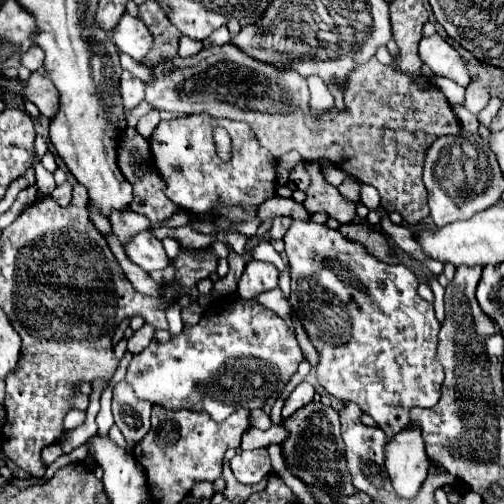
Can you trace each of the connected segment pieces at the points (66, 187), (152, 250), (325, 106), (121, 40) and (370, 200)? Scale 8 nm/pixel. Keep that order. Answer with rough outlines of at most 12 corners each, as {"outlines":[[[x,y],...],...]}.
{"outlines":[[[71,184],[57,186],[51,196],[57,204],[67,206],[71,202]],[[149,230],[125,244],[125,254],[145,272],[169,264],[161,240]],[[317,76],[307,78],[311,114],[319,118],[333,108],[329,88]],[[121,16],[113,40],[139,64],[153,44],[139,18]],[[363,184],[363,204],[369,210],[379,208],[379,194]]]}

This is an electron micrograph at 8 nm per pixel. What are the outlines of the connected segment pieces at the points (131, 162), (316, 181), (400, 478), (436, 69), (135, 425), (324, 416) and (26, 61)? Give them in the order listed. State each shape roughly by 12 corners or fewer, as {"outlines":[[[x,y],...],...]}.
{"outlines":[[[147,102],[125,112],[117,164],[133,186],[129,210],[151,230],[183,212],[165,196],[149,138],[135,130]],[[305,162],[311,176],[309,214],[323,212],[339,224],[351,224],[357,204],[331,186],[317,162]],[[419,426],[389,438],[397,496],[415,500],[429,468]],[[439,34],[421,40],[419,56],[433,74],[461,86],[469,64]],[[125,382],[113,390],[115,424],[135,446],[151,428],[151,404]],[[311,402],[283,420],[297,478],[355,494],[339,414]],[[37,44],[21,56],[31,72],[43,68],[43,50]]]}

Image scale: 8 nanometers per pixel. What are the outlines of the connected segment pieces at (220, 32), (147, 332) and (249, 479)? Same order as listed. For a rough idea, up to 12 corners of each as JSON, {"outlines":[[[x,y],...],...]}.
{"outlines":[[[227,26],[217,28],[203,46],[223,46],[229,42]],[[143,324],[127,340],[131,354],[141,352],[153,340],[153,326]],[[243,450],[231,460],[235,478],[257,484],[271,474],[269,452]]]}

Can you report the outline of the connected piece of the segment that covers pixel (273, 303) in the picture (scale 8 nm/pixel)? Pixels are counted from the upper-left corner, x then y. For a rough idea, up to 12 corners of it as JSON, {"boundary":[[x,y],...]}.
{"boundary":[[279,288],[265,292],[255,300],[289,320],[289,302]]}

